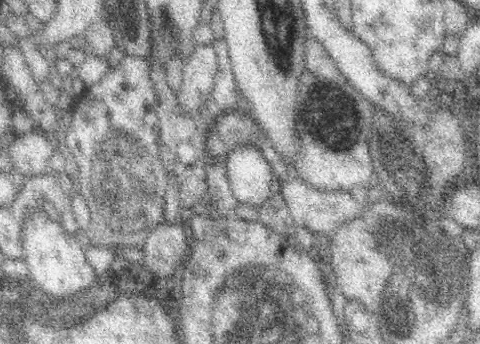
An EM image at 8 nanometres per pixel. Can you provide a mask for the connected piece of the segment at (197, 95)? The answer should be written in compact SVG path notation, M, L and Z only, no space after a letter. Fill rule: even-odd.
M214 44L201 45L183 58L182 83L177 90L181 108L194 116L195 107L209 100L216 66Z

